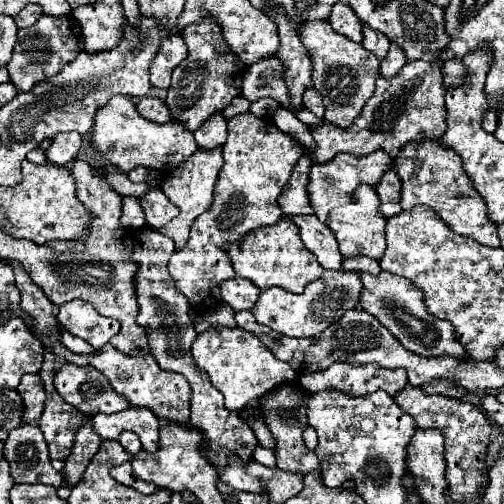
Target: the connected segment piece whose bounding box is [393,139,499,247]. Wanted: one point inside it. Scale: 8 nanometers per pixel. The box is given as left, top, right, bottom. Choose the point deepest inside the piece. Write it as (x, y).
(432, 174)

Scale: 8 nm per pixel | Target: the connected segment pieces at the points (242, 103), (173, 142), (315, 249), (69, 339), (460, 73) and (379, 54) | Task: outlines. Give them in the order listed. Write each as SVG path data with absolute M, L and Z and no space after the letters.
M239 95L239 97L235 97L233 101L231 101L231 105L227 105L225 109L223 109L223 115L225 115L225 119L231 119L233 115L237 115L237 113L247 113L249 111L249 99L245 97L245 95Z
M113 95L103 107L97 109L89 139L91 147L97 153L101 153L105 161L113 163L121 173L129 173L139 165L157 169L161 173L169 173L197 151L193 131L189 131L177 119L169 123L155 123L141 117L135 105L135 97L131 95Z
M295 219L297 227L301 229L301 239L305 247L317 257L317 261L325 269L341 269L341 253L335 243L333 231L325 225L319 223L319 219Z
M63 331L63 345L71 351L71 353L75 353L75 355L97 355L99 351L97 349L93 349L93 347L89 347L89 343L85 343L83 339L77 339L77 337L73 337L71 333L67 333L67 331Z
M451 59L443 65L443 75L445 75L445 85L447 87L461 85L461 79L465 77L465 67L459 59Z
M363 23L363 41L361 41L361 45L365 49L369 49L371 53L375 53L377 59L383 59L383 55L387 55L387 51L389 51L389 39L383 33L371 29L365 23Z

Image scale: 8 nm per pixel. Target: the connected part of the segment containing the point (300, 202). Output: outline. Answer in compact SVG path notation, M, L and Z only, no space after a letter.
M301 155L301 159L295 163L293 173L279 197L279 207L289 217L315 215L309 203L309 195L307 195L309 171L311 171L311 159L307 159L307 155Z

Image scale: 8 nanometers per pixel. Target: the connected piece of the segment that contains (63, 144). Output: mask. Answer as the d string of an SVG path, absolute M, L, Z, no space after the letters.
M75 133L55 135L51 143L51 153L47 153L47 159L55 165L67 165L77 157L79 147L81 147L81 135L75 135Z

